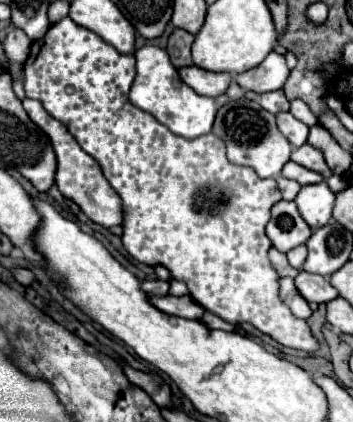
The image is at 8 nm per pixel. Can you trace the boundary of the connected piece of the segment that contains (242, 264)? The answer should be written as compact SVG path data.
M68 16L62 18L60 22L52 24L52 28L44 34L42 40L36 40L32 42L32 52L30 52L30 58L24 62L22 66L22 82L24 82L24 90L26 90L26 98L34 98L38 100L44 110L56 118L58 122L62 122L70 134L76 138L76 142L80 144L80 148L90 154L102 168L102 174L104 178L110 182L110 186L116 190L116 194L122 198L122 214L124 214L124 222L122 222L122 228L124 228L124 234L122 234L122 244L124 248L128 250L128 254L132 258L136 258L138 262L142 264L148 264L148 266L164 266L170 270L172 278L174 280L182 280L188 284L188 290L190 290L190 296L200 304L204 306L206 310L218 314L220 318L224 318L226 322L232 322L232 324L238 324L238 322L248 322L252 324L256 330L260 330L262 334L270 336L272 340L276 340L278 344L286 346L286 348L294 348L294 350L304 350L304 352L316 352L320 348L318 340L312 336L310 332L310 326L306 320L300 320L296 318L290 308L282 302L280 298L280 288L278 288L278 272L274 270L274 266L270 264L268 260L268 250L272 246L270 238L266 236L264 228L270 220L270 208L282 200L280 196L280 190L278 190L278 184L274 178L268 178L268 180L262 180L256 176L256 172L252 168L246 168L246 166L236 166L236 164L230 164L228 158L226 158L226 146L224 142L214 136L212 132L202 136L202 138L194 138L194 140L186 140L186 138L180 138L176 134L172 134L166 126L162 126L154 116L150 116L148 112L136 108L134 104L130 104L128 100L128 90L132 86L132 80L136 76L134 72L134 54L118 54L114 46L110 46L108 42L104 42L98 34L94 34L92 30L88 28L82 28L78 26L76 22L72 22Z

